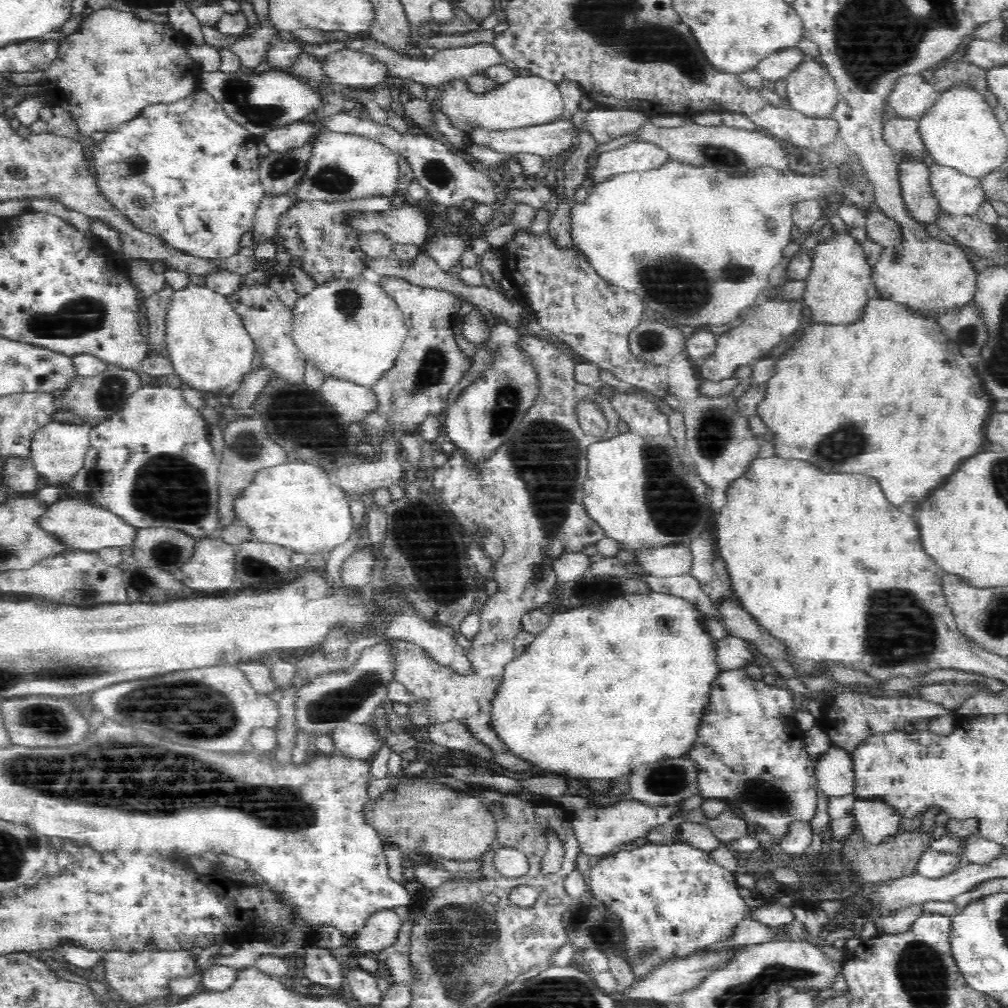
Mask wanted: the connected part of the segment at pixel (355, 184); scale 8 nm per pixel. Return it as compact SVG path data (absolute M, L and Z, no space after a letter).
M322 129L316 137L304 178L293 192L298 194L298 200L336 202L384 197L395 201L399 157L396 152L377 140L358 134L342 134Z

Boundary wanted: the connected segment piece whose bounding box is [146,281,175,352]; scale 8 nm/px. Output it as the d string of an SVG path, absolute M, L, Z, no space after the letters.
M165 281L160 290L156 290L154 295L146 299L146 313L148 314L148 323L150 323L150 343L152 343L151 350L154 352L165 346L166 314L174 291L175 288Z

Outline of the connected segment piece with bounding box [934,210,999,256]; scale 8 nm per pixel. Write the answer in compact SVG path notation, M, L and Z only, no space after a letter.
M940 210L934 222L942 235L950 235L960 244L976 250L981 256L992 254L999 245L994 226L982 222L975 215L954 215Z

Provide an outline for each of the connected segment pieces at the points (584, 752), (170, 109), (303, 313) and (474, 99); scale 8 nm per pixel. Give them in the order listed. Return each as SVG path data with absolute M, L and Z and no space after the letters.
M630 592L624 596L615 597L608 602L584 605L551 615L546 630L542 630L532 641L532 644L517 659L506 667L504 680L499 695L496 695L492 714L494 725L500 738L516 754L526 760L531 760L536 770L542 773L556 774L564 778L614 779L631 774L639 768L655 762L658 759L680 757L686 755L699 737L703 718L707 715L710 704L712 684L723 673L717 655L718 641L714 639L706 626L706 613L698 610L696 604L682 596L663 592Z
M197 87L188 96L168 104L153 104L144 108L144 111L136 118L121 124L115 131L108 132L105 139L95 143L93 148L95 175L99 180L100 188L107 199L119 208L119 211L127 216L140 230L148 234L160 237L164 243L177 251L198 259L208 261L221 261L229 259L241 249L240 238L249 232L253 226L255 212L259 208L264 195L264 185L260 180L259 170L261 167L261 155L258 151L258 137L246 130L243 126L230 119L224 111L223 106L208 94L207 90Z
M376 281L355 284L326 283L296 301L293 309L293 342L307 362L324 373L325 379L338 378L371 387L396 366L407 340L407 329L394 300Z
M532 74L530 77L517 76L507 83L498 84L488 92L472 92L466 78L452 78L438 86L424 84L426 102L438 106L440 114L448 118L448 122L460 130L471 140L475 130L482 129L484 133L496 131L515 131L534 125L546 124L566 115L563 96L552 81Z

